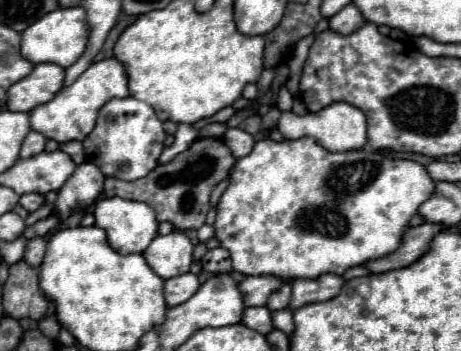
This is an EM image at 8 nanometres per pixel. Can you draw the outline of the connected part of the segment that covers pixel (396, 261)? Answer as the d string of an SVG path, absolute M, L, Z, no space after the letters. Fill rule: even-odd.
M421 224L417 228L409 228L403 234L401 246L393 254L387 254L387 256L377 258L377 260L369 260L363 266L371 274L389 272L393 268L405 268L405 266L413 264L417 258L421 258L429 250L429 240L441 230L443 228L433 228L433 224Z

